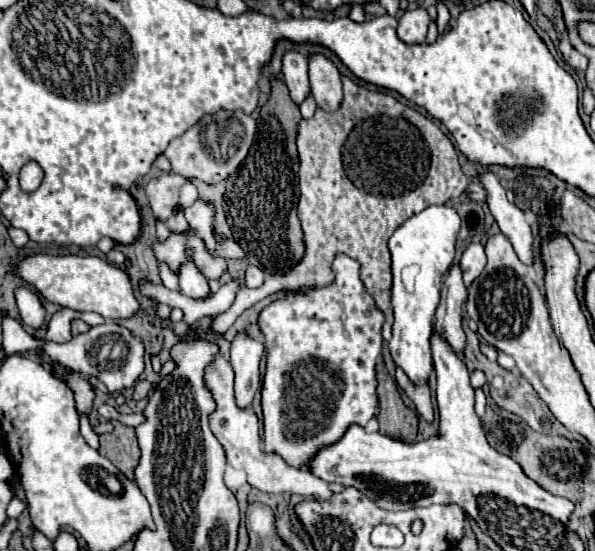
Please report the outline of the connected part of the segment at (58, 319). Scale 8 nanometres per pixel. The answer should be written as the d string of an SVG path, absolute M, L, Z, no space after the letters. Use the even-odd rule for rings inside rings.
M63 307L63 309L59 309L57 313L53 313L53 317L49 319L45 339L47 339L47 341L53 341L53 343L67 343L67 341L71 339L71 319L82 319L82 316L98 316L98 325L105 322L104 318L97 313L79 313L73 311L73 309Z

